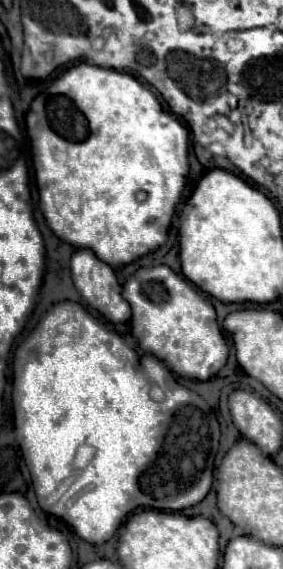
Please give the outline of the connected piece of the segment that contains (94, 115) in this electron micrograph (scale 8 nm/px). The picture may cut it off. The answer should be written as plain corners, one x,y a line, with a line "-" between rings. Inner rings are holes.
81,62
79,66
73,66
68,69
58,78
56,78
49,88
49,96
53,94
63,94
61,100
69,100
69,104
73,104
73,108
77,108
77,112
81,112
81,116
85,116
85,124
89,124
89,138
83,140
83,142
69,142
61,138
57,134
57,128
51,128
49,126
48,118
45,114
45,106
48,100
48,94
38,95
32,102
31,107
26,115
26,125
28,134
32,144
33,163
35,169
35,176
37,182
37,188
39,189
39,206
41,206
41,212
49,224
49,228
63,240
63,242
69,242
71,246
77,246
77,248
89,248
95,252
95,256
99,260
103,260
105,264
109,266
119,266
119,264
131,264
135,262
137,258
153,252
155,248
159,248
161,244
165,244
167,240
167,228
169,228
169,222
171,222
171,216
175,212
177,202
181,198
181,192
183,192
183,186
187,182
187,174
189,174
189,160
187,160
187,144
189,144
189,132
185,130
185,126
179,124
179,120
165,112
163,106
159,104
157,96
149,90
149,86
141,84
135,76
131,74
125,74
125,72
117,72
117,70
111,70
111,68
101,68
101,66
93,66
93,64
87,64
87,62
-
139,190
145,190
149,194
147,202
137,202
135,200
135,194

